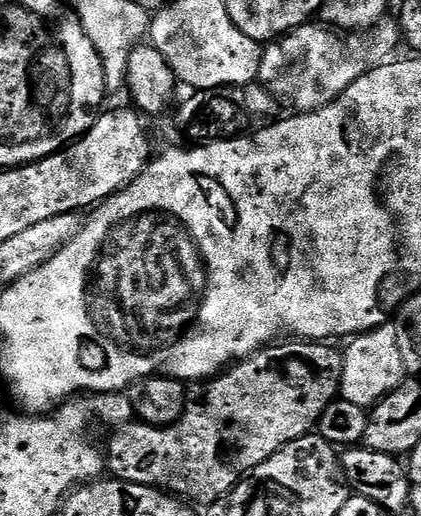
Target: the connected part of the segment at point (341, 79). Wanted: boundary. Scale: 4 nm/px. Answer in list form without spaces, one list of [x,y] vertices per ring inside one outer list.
[[[394,19],[383,20],[365,35],[348,38],[325,24],[314,24],[299,25],[297,29],[269,42],[263,48],[260,59],[260,85],[267,89],[265,92],[275,102],[283,101],[290,108],[287,110],[294,113],[311,113],[332,103],[344,91],[348,91],[348,87],[352,87],[360,75],[377,65],[387,64],[400,46],[400,30]]]

